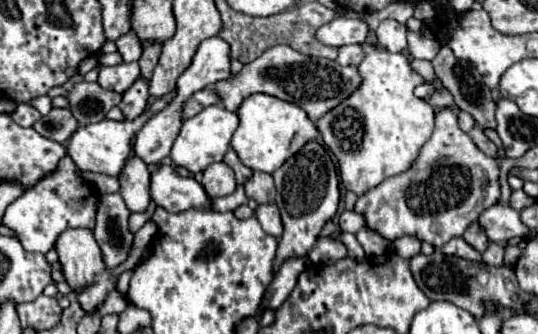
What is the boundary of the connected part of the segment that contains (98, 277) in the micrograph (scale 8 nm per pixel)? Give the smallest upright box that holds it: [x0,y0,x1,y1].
[56,221,156,315]

